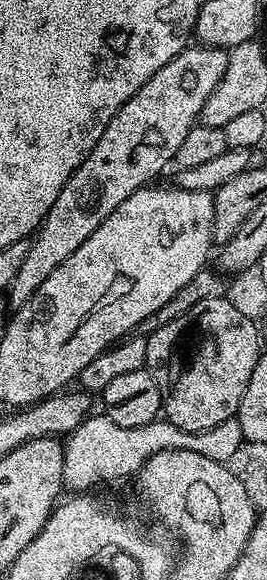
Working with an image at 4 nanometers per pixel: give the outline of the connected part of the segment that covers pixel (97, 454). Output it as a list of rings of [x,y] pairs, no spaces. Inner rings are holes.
[[[93,412],[86,416],[64,439],[63,486],[69,492],[93,492],[104,482],[117,482],[120,478],[132,479],[159,452],[168,450],[190,450],[207,456],[207,460],[227,463],[235,450],[243,443],[239,420],[234,416],[223,420],[210,430],[196,434],[179,429],[167,420],[143,424],[139,428],[122,428],[104,412]]]

